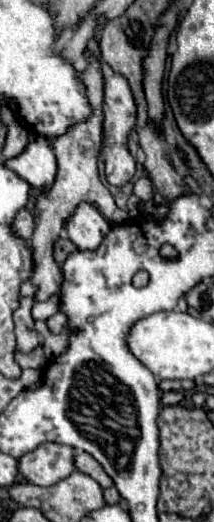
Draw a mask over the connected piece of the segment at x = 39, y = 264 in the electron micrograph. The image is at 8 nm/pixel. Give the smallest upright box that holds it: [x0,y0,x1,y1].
[29,49,129,301]

